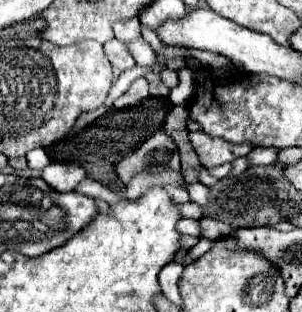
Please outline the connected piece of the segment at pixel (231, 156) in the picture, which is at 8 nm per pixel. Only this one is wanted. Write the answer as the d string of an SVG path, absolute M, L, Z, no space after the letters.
M203 131L189 133L189 141L191 141L203 167L215 167L215 165L231 163L237 157L243 157L253 149L253 145L249 145L249 143L229 145L229 141L221 141L219 137L209 137Z

